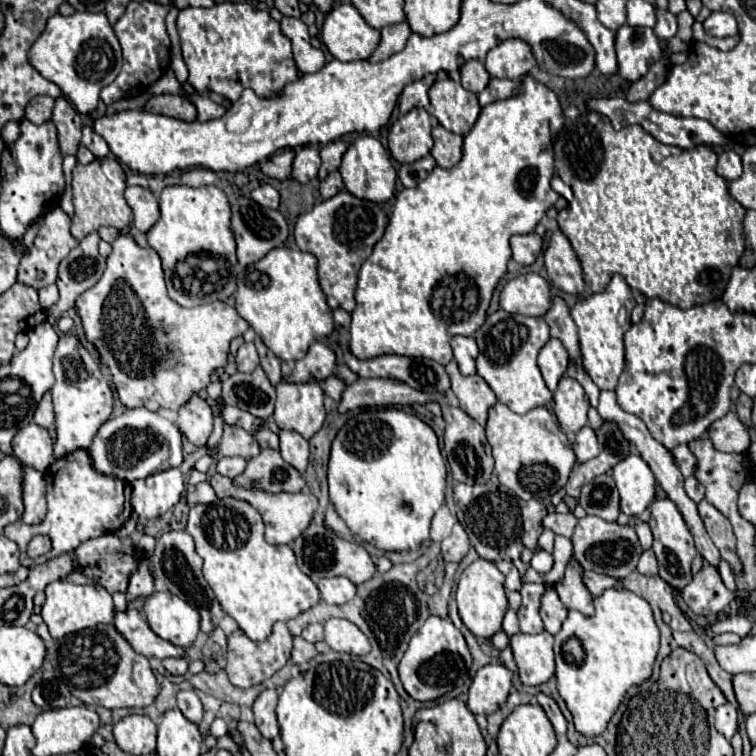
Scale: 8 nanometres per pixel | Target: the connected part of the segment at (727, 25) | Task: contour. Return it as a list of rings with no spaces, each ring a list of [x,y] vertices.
[[[712,12],[704,20],[704,30],[716,38],[736,36],[736,18],[730,12]]]

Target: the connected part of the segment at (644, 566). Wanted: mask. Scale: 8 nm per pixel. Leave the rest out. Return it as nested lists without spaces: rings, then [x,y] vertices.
[[[644,550],[638,562],[638,572],[646,574],[646,576],[656,576],[658,574],[658,564],[656,564],[656,556],[652,550]]]

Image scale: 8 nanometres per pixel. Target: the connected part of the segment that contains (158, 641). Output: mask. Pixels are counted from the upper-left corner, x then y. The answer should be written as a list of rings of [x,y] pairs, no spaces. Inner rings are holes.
[[[128,608],[126,612],[116,612],[114,616],[116,630],[132,644],[132,648],[146,658],[186,658],[186,650],[162,640],[146,620],[142,620],[140,612]]]

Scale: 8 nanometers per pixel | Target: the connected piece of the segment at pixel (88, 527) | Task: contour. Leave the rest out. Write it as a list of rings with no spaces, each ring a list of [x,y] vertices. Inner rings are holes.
[[[84,448],[76,450],[76,452],[68,454],[68,456],[58,458],[48,468],[44,480],[46,480],[46,486],[48,486],[48,494],[46,494],[48,514],[46,514],[44,522],[28,526],[22,520],[18,520],[18,522],[14,522],[14,524],[4,528],[4,534],[18,544],[20,562],[24,566],[28,566],[28,568],[44,564],[44,562],[48,562],[48,560],[52,560],[52,558],[56,558],[60,554],[72,552],[72,550],[78,548],[78,544],[82,544],[82,542],[86,542],[90,538],[114,532],[130,518],[130,502],[128,502],[128,486],[126,486],[126,482],[122,482],[122,480],[118,480],[114,476],[108,476],[108,474],[96,472],[94,466],[92,466],[92,460],[88,456],[88,450],[84,450]],[[36,534],[50,536],[52,550],[48,554],[44,554],[44,556],[30,558],[26,554],[26,546]]]

